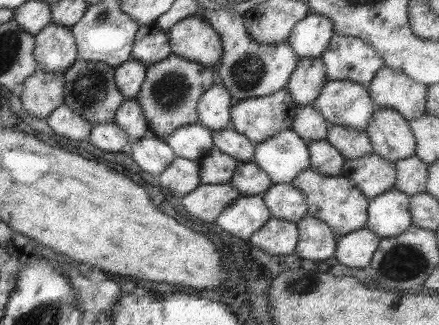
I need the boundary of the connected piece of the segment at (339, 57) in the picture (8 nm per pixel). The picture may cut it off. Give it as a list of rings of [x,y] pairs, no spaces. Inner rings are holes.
[[[333,34],[320,59],[327,81],[349,80],[365,88],[377,70],[383,67],[381,57],[372,46],[354,36]]]

